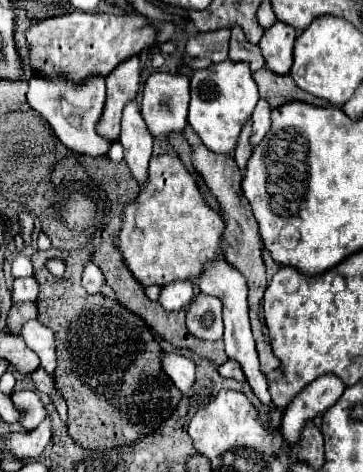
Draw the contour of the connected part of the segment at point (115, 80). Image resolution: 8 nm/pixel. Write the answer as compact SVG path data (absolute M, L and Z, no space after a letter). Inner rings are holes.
M126 58L118 70L112 70L106 76L106 88L108 98L98 124L98 132L114 142L120 134L120 118L126 102L130 102L130 98L136 98L140 90L140 58Z

